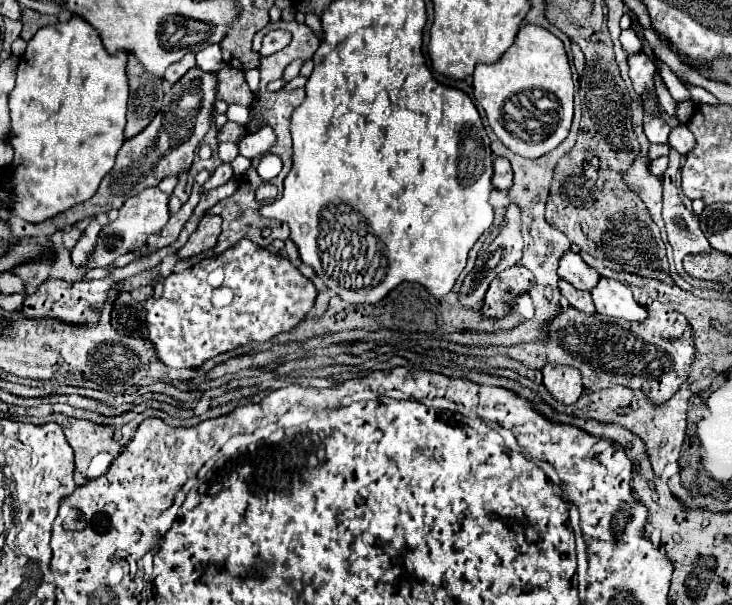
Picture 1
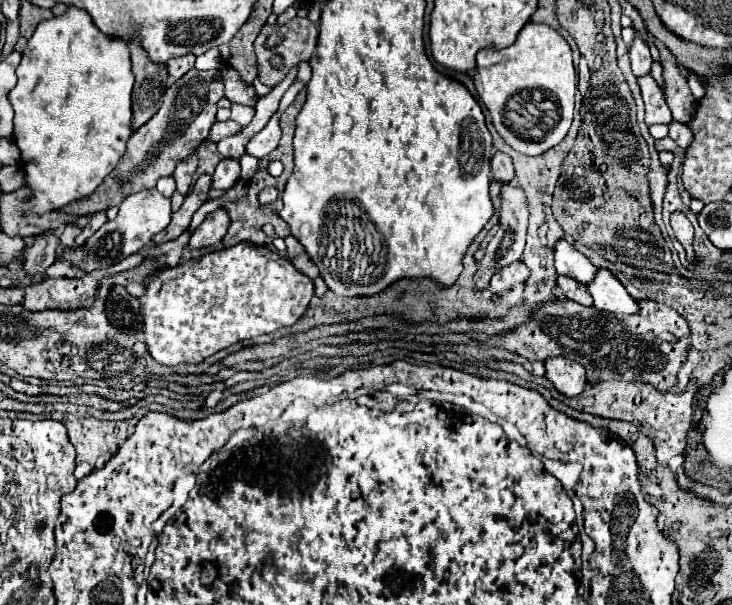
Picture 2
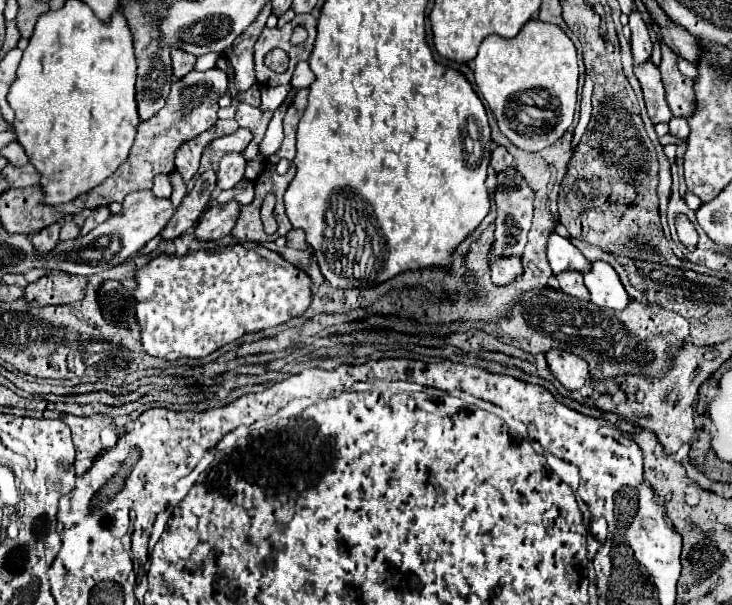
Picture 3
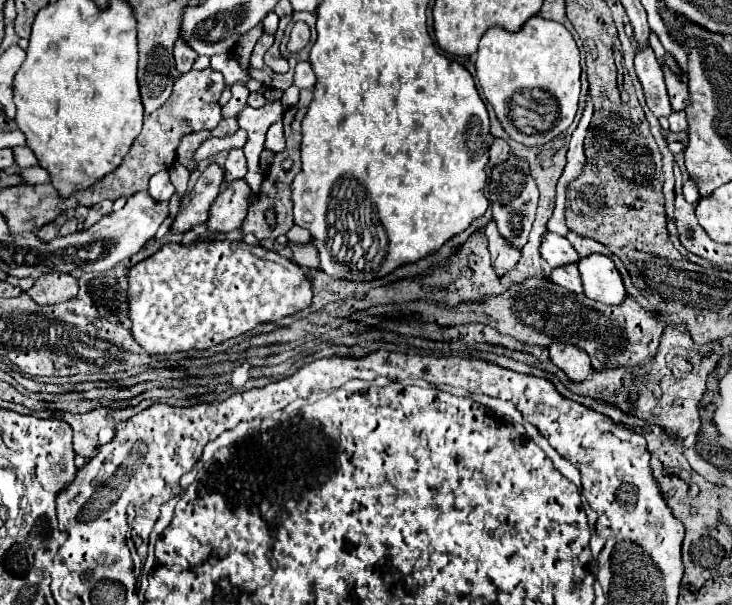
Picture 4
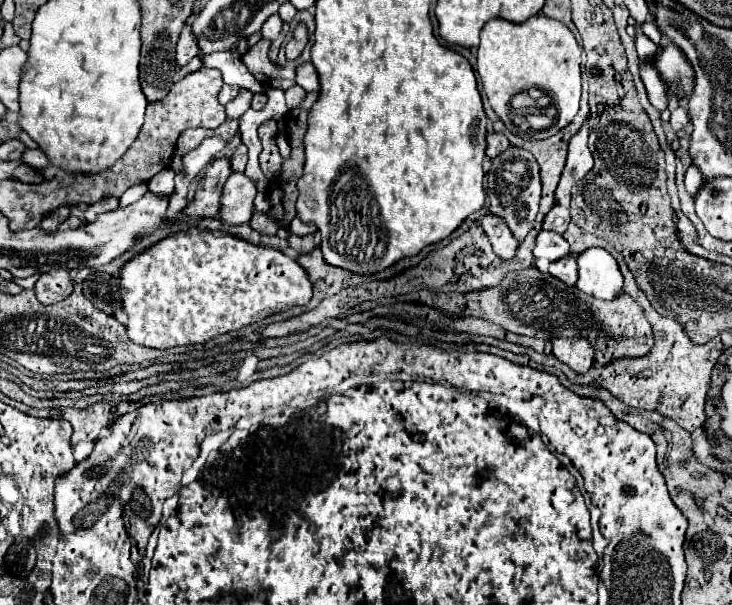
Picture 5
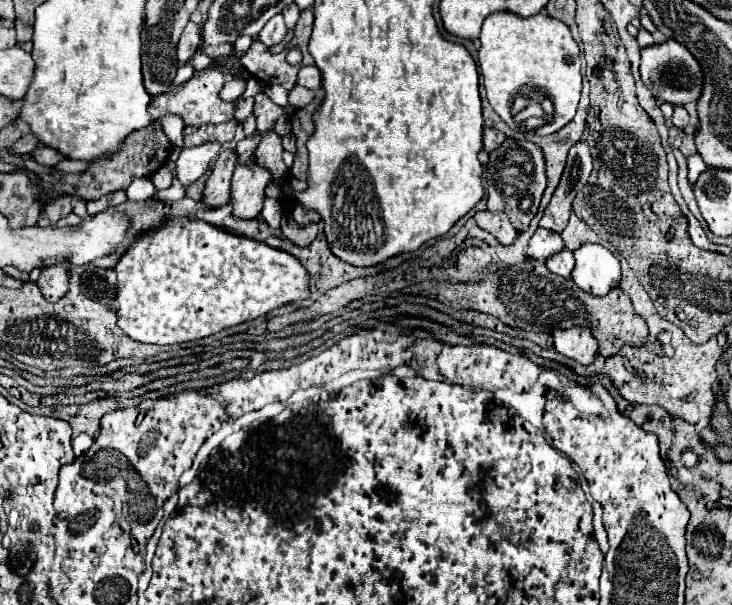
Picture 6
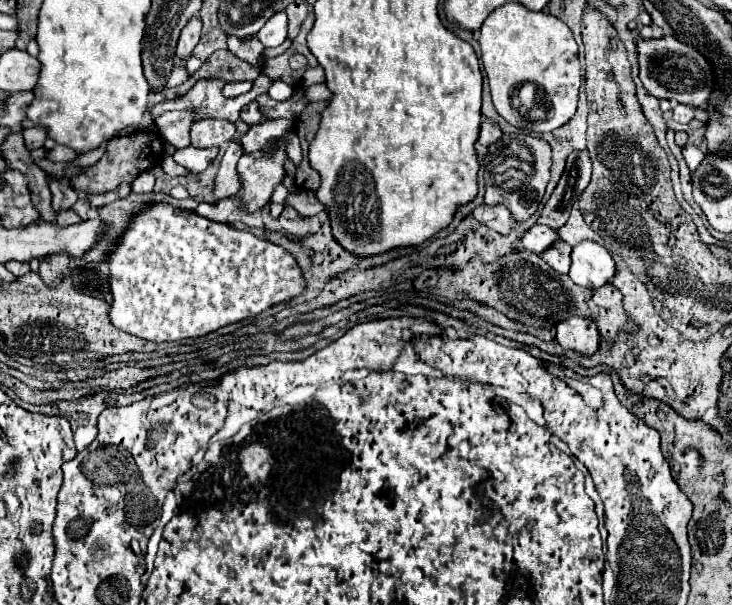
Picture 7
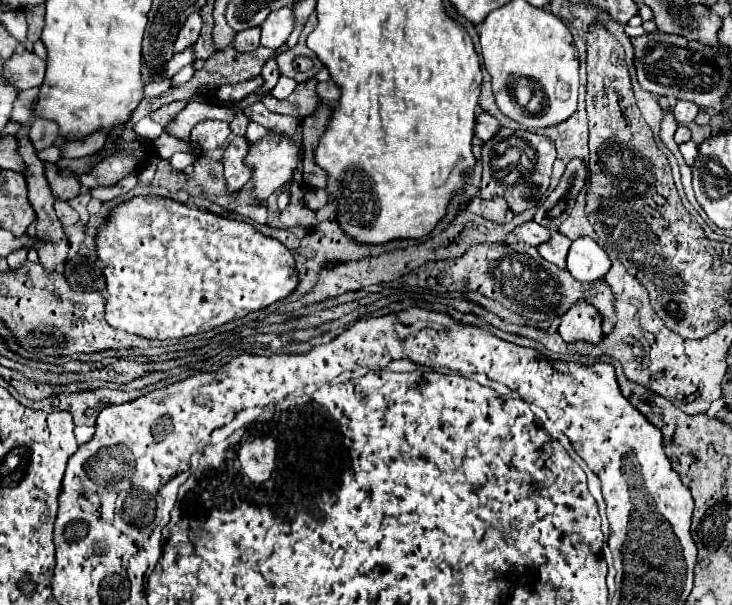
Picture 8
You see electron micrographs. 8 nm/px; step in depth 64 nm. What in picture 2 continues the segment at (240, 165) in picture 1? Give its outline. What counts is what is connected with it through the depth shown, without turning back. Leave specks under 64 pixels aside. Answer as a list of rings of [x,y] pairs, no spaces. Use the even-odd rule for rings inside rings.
[[[244,154],[240,157],[239,162],[241,166],[241,179],[244,181],[249,181],[255,174],[259,161],[259,158],[250,156],[249,154]]]

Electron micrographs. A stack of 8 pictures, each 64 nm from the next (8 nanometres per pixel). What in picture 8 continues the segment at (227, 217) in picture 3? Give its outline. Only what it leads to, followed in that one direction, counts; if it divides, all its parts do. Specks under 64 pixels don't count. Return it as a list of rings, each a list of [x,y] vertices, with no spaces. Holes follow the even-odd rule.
[[[254,102],[250,106],[246,106],[244,116],[250,122],[260,122],[260,126],[268,128],[270,134],[266,138],[262,138],[258,144],[254,144],[248,152],[248,158],[244,158],[244,164],[248,164],[248,168],[252,168],[252,196],[258,202],[264,202],[272,192],[276,192],[278,188],[282,188],[290,178],[292,178],[292,170],[298,164],[298,148],[302,148],[302,120],[294,118],[294,116],[280,116],[280,114],[272,114],[264,108],[262,102]]]

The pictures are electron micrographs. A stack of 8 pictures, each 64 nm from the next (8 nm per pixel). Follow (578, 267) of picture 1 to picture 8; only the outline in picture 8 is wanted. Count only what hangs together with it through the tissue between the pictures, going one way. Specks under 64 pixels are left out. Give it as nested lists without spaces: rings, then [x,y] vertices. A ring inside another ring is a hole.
[[[526,222],[524,226],[518,226],[514,230],[514,238],[518,242],[526,242],[526,244],[536,248],[538,244],[544,244],[544,242],[550,240],[550,230],[540,226],[540,224],[536,224],[536,222]]]

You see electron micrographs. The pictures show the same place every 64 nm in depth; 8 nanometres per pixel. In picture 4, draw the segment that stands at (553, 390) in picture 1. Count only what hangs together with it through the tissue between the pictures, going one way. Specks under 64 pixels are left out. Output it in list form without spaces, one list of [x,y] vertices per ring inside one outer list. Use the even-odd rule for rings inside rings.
[[[552,344],[550,360],[572,382],[584,382],[588,378],[588,374],[592,372],[590,356],[580,348],[572,348],[570,344]]]

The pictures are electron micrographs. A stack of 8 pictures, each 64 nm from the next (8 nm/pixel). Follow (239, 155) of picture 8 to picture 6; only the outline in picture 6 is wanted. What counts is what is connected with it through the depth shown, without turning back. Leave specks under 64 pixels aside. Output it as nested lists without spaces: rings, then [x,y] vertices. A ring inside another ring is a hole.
[[[224,150],[218,156],[218,160],[214,162],[214,168],[204,182],[202,204],[206,208],[220,208],[220,206],[228,204],[228,200],[230,200],[230,178],[234,172],[234,162],[236,162],[236,154],[232,150]]]

